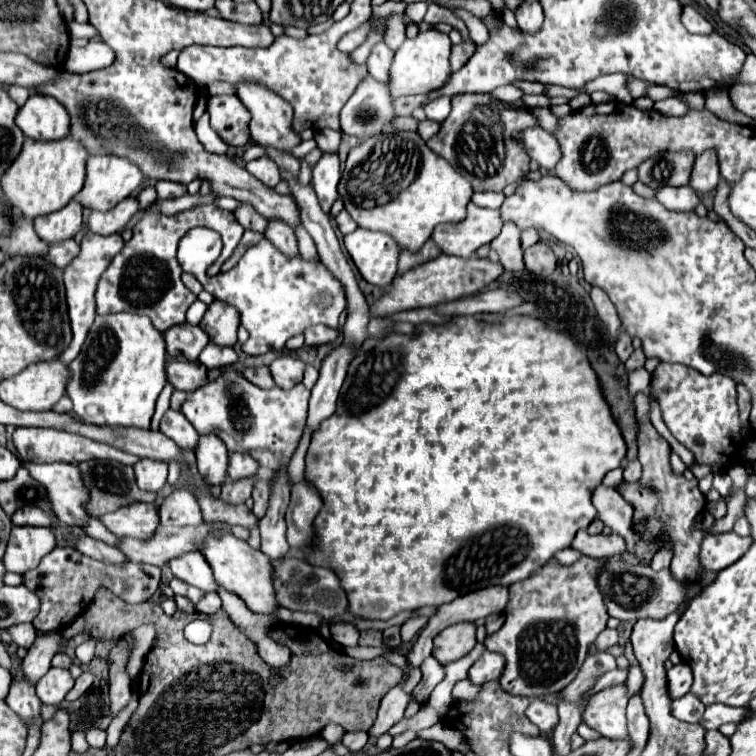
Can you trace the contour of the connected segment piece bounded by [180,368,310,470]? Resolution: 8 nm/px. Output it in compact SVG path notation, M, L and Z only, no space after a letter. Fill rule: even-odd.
M222 370L182 402L180 412L192 422L198 434L216 434L230 452L250 452L262 468L276 470L294 454L308 416L310 390L296 384L284 392L282 388L262 390L248 382L236 370Z

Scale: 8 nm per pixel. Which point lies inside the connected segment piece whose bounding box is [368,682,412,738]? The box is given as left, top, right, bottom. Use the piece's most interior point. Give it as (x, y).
(393, 705)

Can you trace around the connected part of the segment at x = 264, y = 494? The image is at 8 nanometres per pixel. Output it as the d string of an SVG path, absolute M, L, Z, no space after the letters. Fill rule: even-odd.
M258 480L256 486L254 486L254 492L252 492L252 498L254 498L254 516L260 520L268 508L268 496L270 496L270 482L268 480Z

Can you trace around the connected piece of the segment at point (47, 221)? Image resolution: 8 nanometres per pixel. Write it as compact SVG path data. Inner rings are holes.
M72 200L62 210L34 218L36 234L48 244L72 238L80 230L80 226L82 226L82 206L76 200Z

